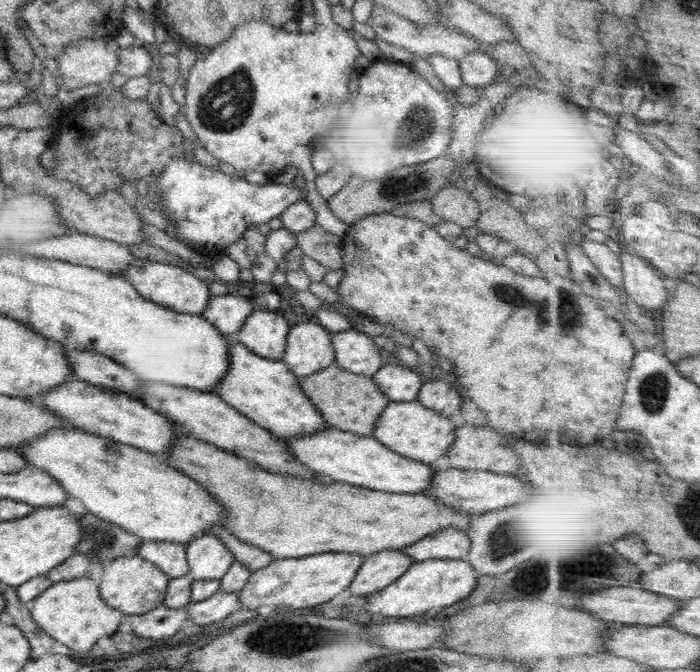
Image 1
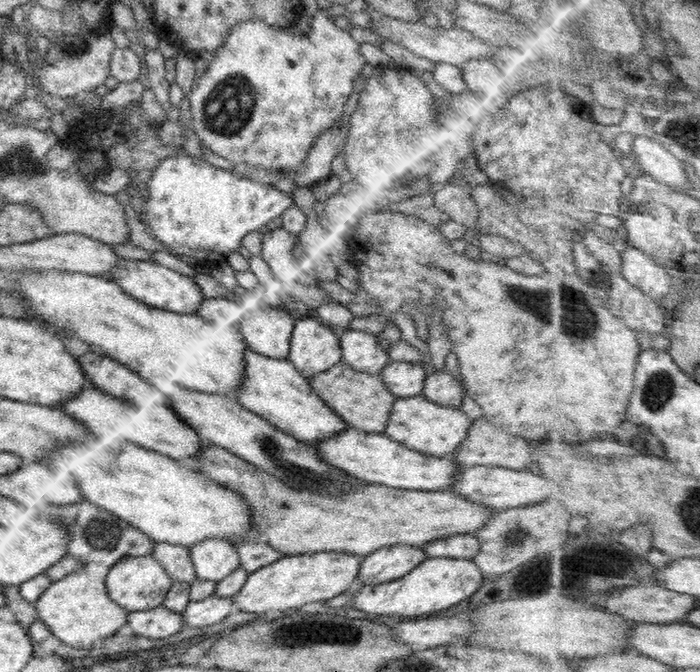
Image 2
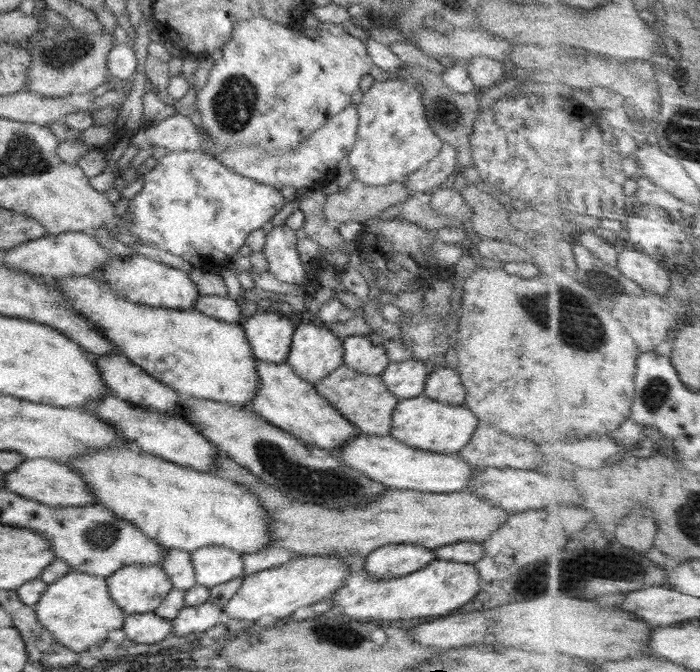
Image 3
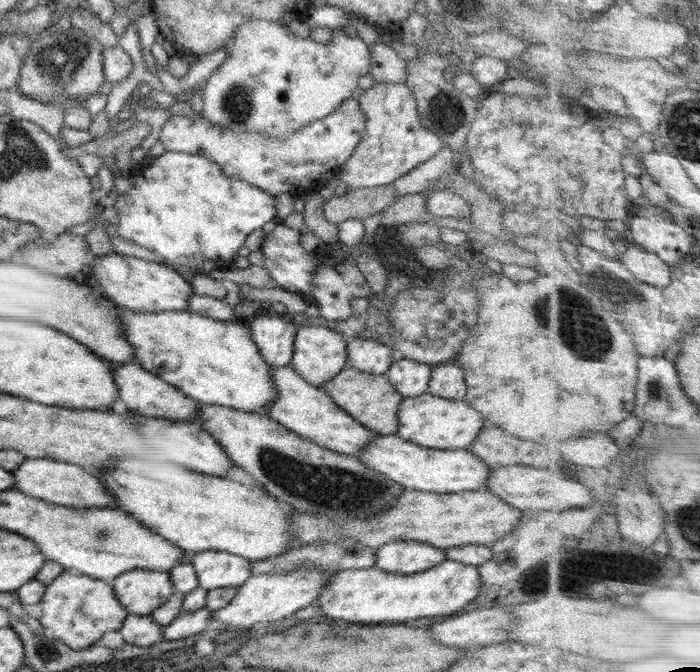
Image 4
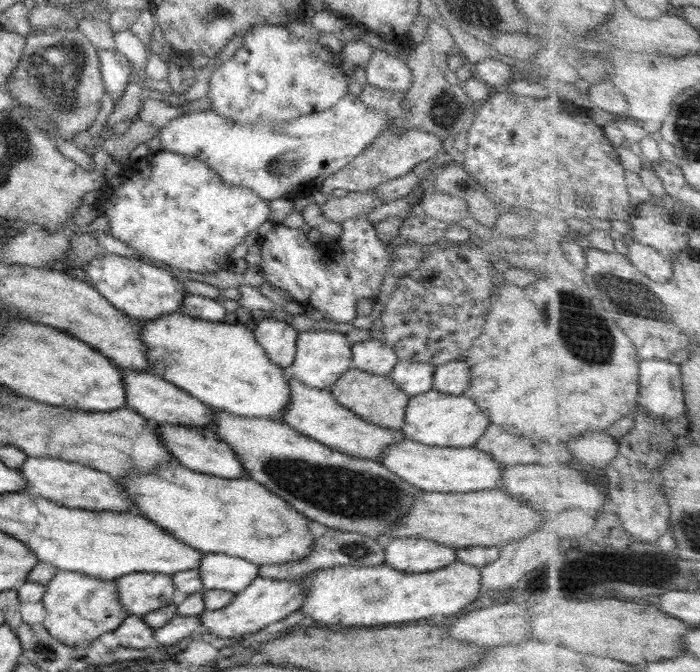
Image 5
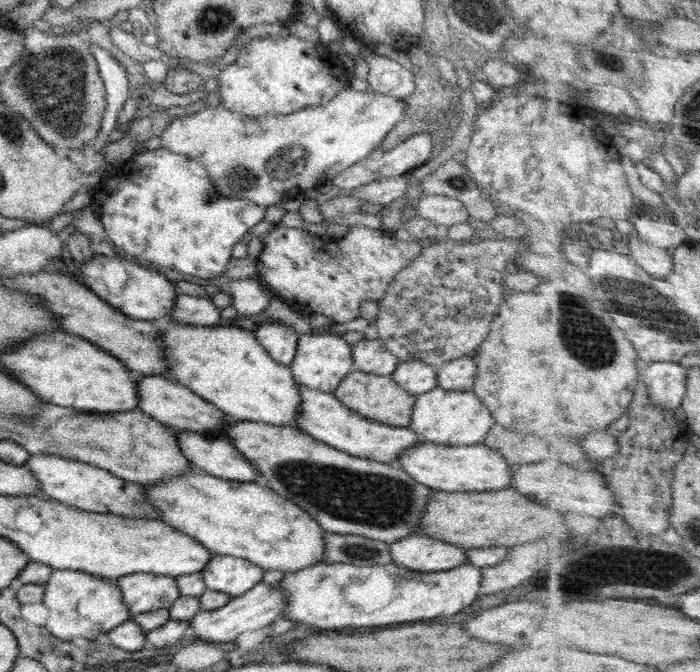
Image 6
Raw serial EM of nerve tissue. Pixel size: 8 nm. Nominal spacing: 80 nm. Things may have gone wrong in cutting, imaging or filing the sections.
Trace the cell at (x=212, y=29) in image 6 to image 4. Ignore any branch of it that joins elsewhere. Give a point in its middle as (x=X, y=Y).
(x=199, y=4)

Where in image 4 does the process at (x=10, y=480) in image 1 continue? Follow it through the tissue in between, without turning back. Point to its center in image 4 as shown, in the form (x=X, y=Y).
(x=65, y=485)

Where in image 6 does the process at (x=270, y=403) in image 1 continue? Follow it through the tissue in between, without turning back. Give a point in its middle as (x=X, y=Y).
(x=323, y=417)

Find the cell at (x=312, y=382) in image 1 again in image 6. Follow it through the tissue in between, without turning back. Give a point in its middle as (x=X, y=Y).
(x=380, y=399)

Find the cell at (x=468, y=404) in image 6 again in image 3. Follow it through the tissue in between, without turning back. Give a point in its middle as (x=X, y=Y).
(x=420, y=423)

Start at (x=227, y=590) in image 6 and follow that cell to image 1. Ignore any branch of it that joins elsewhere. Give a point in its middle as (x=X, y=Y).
(x=209, y=559)

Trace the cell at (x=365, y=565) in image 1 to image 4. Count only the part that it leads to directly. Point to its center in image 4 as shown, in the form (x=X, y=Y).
(x=402, y=557)

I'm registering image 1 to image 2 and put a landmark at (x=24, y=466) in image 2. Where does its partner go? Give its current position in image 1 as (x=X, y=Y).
(x=26, y=464)

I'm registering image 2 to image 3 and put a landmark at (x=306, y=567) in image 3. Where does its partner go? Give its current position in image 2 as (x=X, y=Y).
(x=308, y=565)

